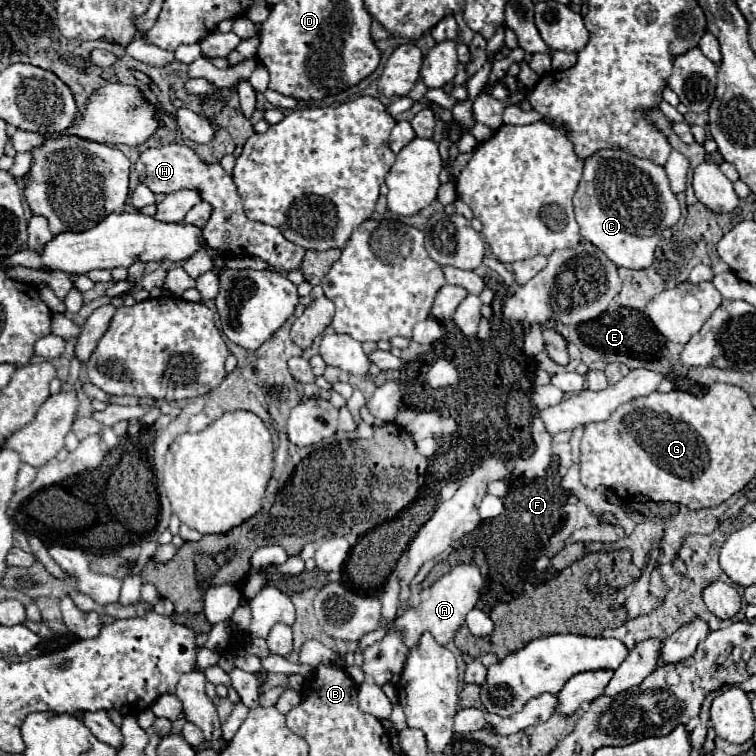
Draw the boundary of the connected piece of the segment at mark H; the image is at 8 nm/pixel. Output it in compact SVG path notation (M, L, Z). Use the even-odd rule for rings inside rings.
M167 144L161 148L147 148L135 162L135 170L139 174L139 180L145 186L149 186L155 194L171 194L183 188L195 188L201 200L211 204L213 212L211 220L203 226L203 240L207 240L211 248L219 248L221 258L227 260L237 256L257 256L269 268L275 268L283 274L301 268L305 250L299 248L297 244L291 244L277 228L253 222L245 216L241 198L237 194L237 186L231 174L227 174L219 162L209 164L201 160L201 156L185 144Z

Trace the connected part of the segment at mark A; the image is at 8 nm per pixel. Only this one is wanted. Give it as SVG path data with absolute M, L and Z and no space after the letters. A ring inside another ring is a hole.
M459 564L459 566L455 566L449 574L445 574L441 580L437 580L429 588L425 600L417 608L409 608L401 618L395 618L393 622L377 628L375 632L371 632L367 636L363 636L359 640L358 645L363 650L367 646L375 644L377 640L381 640L389 630L401 630L403 632L403 638L405 638L405 644L409 648L413 648L417 644L417 640L419 640L419 636L421 636L423 630L429 630L439 644L447 644L449 640L453 640L455 632L463 626L465 614L477 604L481 586L483 586L483 578L479 574L479 568L477 566L471 566L471 564Z

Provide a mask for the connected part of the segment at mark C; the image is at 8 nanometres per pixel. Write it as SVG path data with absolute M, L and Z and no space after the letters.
M603 148L585 160L573 206L581 236L595 244L617 266L633 270L653 264L653 252L663 238L663 230L671 228L681 216L665 168L617 148Z

